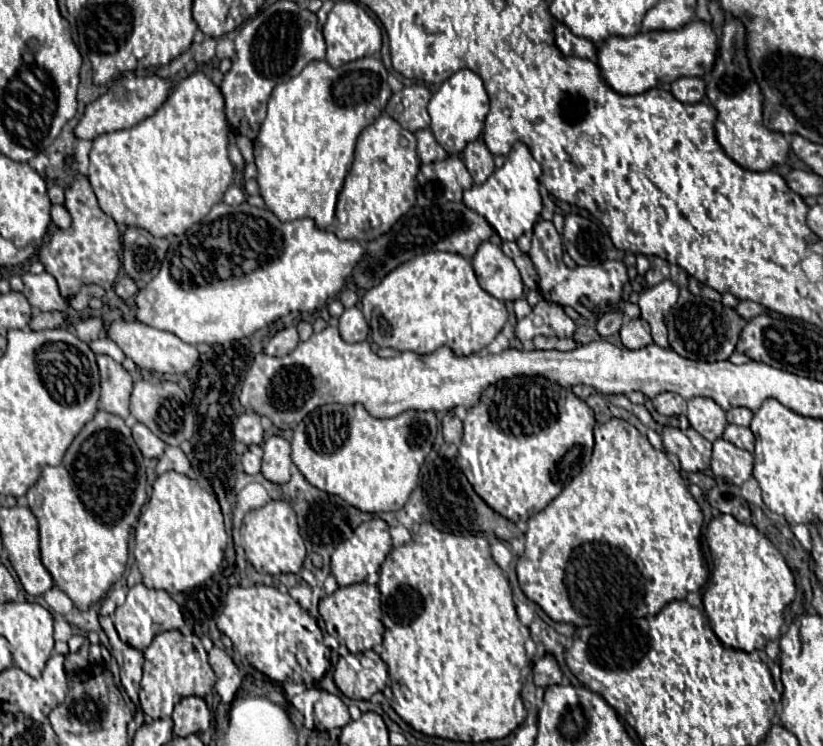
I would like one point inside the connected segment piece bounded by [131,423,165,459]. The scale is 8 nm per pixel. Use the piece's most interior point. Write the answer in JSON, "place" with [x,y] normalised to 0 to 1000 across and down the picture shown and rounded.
{"place":[183,598]}

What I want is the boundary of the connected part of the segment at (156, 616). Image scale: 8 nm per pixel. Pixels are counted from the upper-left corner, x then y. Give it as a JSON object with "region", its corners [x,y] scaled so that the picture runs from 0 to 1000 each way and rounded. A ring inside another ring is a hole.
{"region":[[[166,782],[154,792],[154,806],[140,816],[137,835],[140,835],[140,843],[149,862],[154,862],[169,873],[176,873],[188,851],[208,846],[208,843],[217,843],[225,832],[222,832],[217,811],[205,800],[205,795],[181,790],[174,782]]]}

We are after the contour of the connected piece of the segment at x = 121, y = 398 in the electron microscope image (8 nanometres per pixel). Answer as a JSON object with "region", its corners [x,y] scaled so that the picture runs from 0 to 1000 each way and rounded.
{"region":[[[118,476],[123,503],[123,548],[147,562],[157,559],[157,532],[162,524],[159,503],[130,476]]]}

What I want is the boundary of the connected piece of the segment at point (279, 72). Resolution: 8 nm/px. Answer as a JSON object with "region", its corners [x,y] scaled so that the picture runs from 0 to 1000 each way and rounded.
{"region":[[[337,1],[298,31],[286,50],[283,87],[269,114],[281,170],[303,186],[310,186],[322,160],[322,146],[332,117],[363,101],[366,92],[383,79],[395,79],[395,55],[385,39],[385,23],[373,12],[363,12],[361,4]]]}

